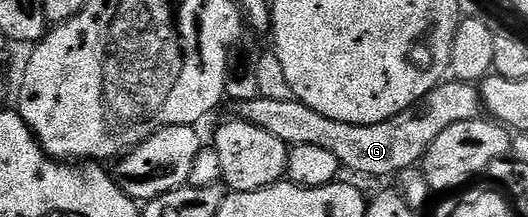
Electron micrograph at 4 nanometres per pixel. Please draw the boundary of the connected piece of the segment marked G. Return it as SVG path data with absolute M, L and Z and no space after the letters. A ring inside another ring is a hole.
M453 78L437 84L424 98L417 100L408 110L396 114L396 118L388 118L384 122L376 122L372 126L356 126L348 122L336 122L332 118L324 118L324 114L316 114L308 106L304 106L293 98L277 100L274 96L258 95L255 100L238 104L237 119L247 120L268 134L276 134L280 142L288 146L320 146L336 154L339 165L350 172L359 172L362 176L397 177L398 173L421 165L428 146L448 130L448 126L456 126L456 122L468 122L479 119L483 115L482 98L479 89L472 84L463 84Z

